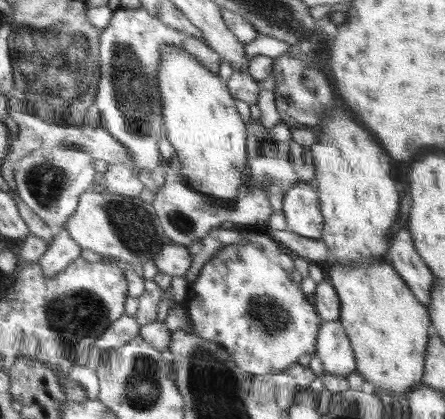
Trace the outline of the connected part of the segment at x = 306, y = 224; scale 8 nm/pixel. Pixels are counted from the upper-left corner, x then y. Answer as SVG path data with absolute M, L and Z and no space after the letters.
M296 182L284 193L282 211L287 219L287 230L299 236L320 239L323 231L323 216L319 210L318 190L313 182Z

